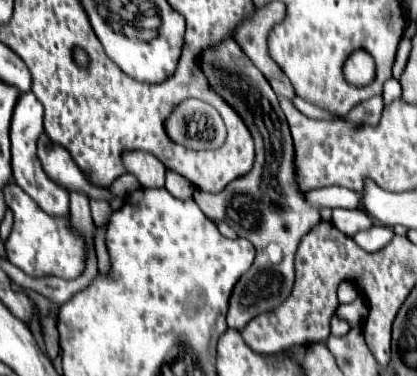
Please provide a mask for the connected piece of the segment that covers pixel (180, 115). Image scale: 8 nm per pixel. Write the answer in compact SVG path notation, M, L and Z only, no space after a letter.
M187 99L173 109L165 121L165 133L171 141L193 151L217 149L227 135L219 113L197 99Z

